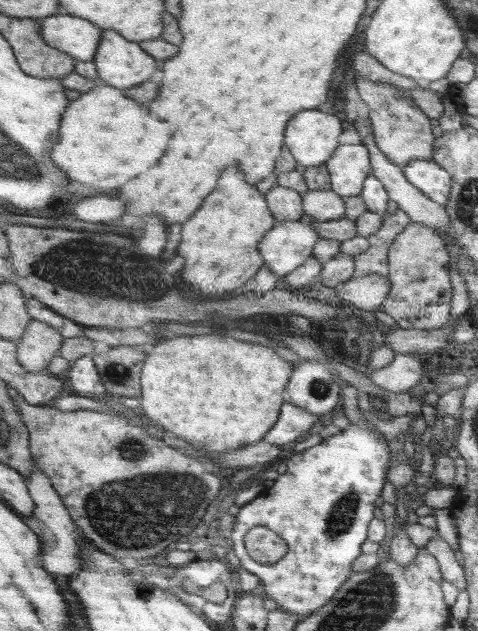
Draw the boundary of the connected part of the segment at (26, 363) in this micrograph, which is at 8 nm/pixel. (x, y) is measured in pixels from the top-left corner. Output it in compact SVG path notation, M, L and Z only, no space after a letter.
M32 319L17 341L16 355L19 363L27 371L41 371L57 355L63 340L59 330Z

